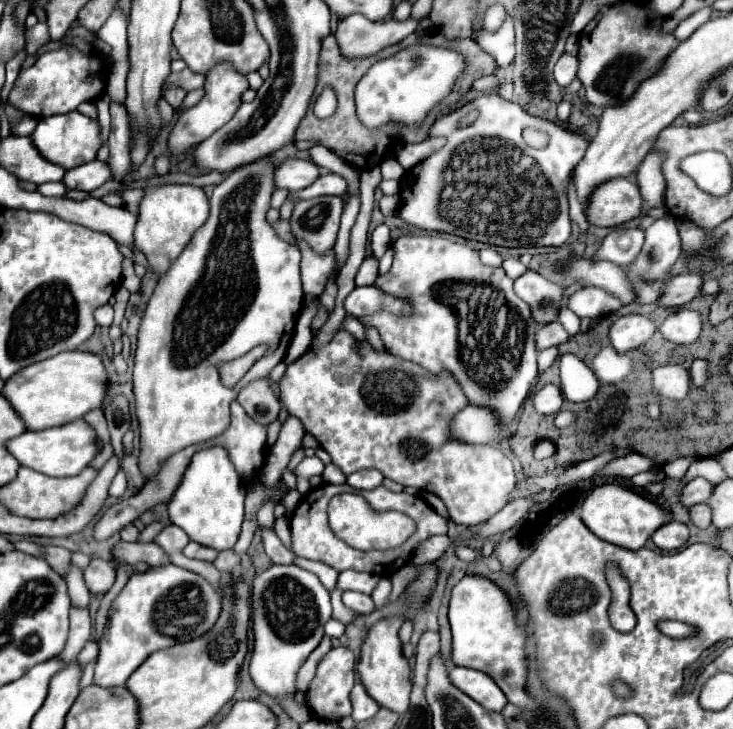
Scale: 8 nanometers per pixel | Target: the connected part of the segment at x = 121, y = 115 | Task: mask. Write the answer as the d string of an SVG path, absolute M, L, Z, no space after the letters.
M110 103L110 135L108 135L108 147L110 147L110 167L114 171L114 181L122 181L128 175L130 169L130 121L124 105Z

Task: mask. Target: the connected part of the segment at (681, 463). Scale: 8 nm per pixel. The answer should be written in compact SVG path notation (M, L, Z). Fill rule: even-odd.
M692 456L678 458L673 462L665 464L663 466L663 471L668 478L682 479L696 459L696 457Z

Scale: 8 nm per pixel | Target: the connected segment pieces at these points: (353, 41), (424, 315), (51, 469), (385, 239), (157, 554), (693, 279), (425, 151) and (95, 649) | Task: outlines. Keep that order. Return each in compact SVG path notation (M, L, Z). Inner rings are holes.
M350 15L338 23L334 37L346 59L364 59L400 43L404 37L414 33L416 27L418 21L414 19L386 19L382 23L372 23L364 15Z
M404 235L394 241L394 263L386 275L378 275L374 285L392 297L404 299L412 305L412 315L392 315L378 311L366 317L358 317L362 325L374 327L386 349L406 361L418 363L430 373L448 371L458 381L470 405L488 407L498 415L504 427L510 427L522 401L538 377L536 371L536 329L530 307L514 293L512 279L502 267L484 267L478 259L478 251L466 243L456 243L446 237Z
M76 419L72 423L42 429L42 431L26 431L20 437L14 437L8 441L8 451L26 467L40 471L50 477L72 477L78 475L84 467L90 465L90 461L98 453L98 435L96 431L84 421Z
M378 225L378 227L374 229L372 237L370 237L372 255L374 255L376 259L380 259L380 257L386 253L388 247L390 247L390 231L388 231L386 225Z
M120 540L114 545L111 553L113 556L120 557L131 565L144 562L150 567L155 567L170 563L168 556L154 542L129 543Z
M680 273L674 279L670 279L666 287L662 287L664 295L660 297L658 303L662 307L686 305L702 293L702 283L704 283L704 277L698 273Z
M436 137L436 139L426 139L422 143L412 143L412 145L404 145L404 149L400 153L396 153L396 161L404 167L404 169L412 169L414 165L418 165L422 159L430 157L434 151L438 151L442 145L446 143L444 137Z
M94 640L86 643L82 651L79 653L77 660L82 666L86 666L89 662L97 659L99 654L99 646Z

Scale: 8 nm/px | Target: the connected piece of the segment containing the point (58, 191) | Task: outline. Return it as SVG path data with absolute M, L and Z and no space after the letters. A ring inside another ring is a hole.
M63 182L44 183L38 186L38 191L45 196L64 196L68 192L68 188Z

